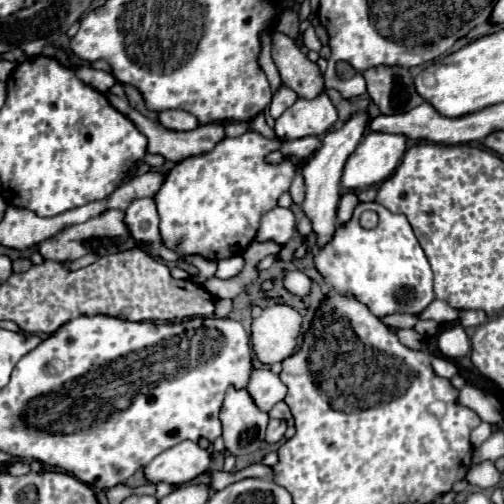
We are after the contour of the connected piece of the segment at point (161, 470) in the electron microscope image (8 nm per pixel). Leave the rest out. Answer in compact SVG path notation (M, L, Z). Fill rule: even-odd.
M187 440L167 448L157 458L153 458L143 468L143 476L153 484L157 482L183 484L203 474L209 468L209 464L211 464L209 452L199 448L199 444Z

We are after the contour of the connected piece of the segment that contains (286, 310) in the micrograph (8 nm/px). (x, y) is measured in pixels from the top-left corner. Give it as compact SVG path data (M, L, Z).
M273 304L273 306L263 308L261 316L253 318L251 322L253 352L263 364L275 364L275 362L283 362L285 358L289 358L297 348L299 336L301 336L301 314L285 304Z

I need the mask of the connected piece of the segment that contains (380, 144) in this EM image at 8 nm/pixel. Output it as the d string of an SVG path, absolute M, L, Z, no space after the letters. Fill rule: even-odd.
M367 132L357 150L347 158L341 186L365 190L387 180L407 150L407 138L399 134Z

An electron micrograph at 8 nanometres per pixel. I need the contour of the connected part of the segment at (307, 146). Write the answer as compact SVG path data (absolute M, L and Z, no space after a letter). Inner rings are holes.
M303 136L297 140L283 140L281 146L271 152L265 160L269 164L281 164L283 160L295 160L295 162L303 162L307 160L319 146L319 140L315 136Z

